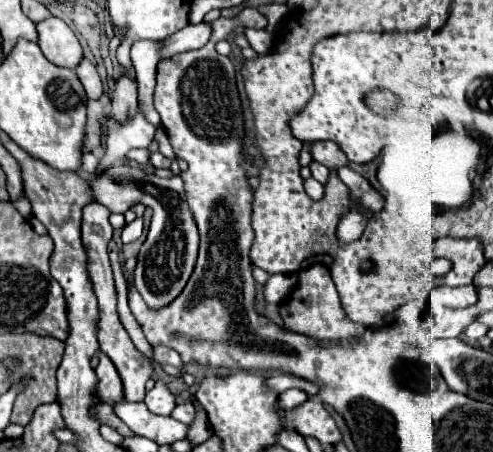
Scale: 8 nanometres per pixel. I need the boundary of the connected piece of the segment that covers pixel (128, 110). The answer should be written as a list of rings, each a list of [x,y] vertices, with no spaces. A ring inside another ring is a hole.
[[[123,75],[121,79],[115,81],[111,113],[115,115],[115,119],[125,121],[135,113],[135,105],[137,105],[137,81],[131,79],[129,75]]]

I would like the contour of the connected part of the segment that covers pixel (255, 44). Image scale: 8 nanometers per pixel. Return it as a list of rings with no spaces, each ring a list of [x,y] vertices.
[[[247,27],[245,29],[245,37],[247,37],[251,49],[255,49],[259,55],[273,49],[273,35],[267,33],[265,30],[256,30]]]

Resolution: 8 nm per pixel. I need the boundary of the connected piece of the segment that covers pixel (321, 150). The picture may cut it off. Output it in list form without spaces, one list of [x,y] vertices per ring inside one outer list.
[[[333,141],[311,143],[311,157],[313,157],[313,161],[323,163],[329,169],[339,169],[349,163],[347,157],[343,155],[343,151],[339,149],[339,145],[335,145]]]

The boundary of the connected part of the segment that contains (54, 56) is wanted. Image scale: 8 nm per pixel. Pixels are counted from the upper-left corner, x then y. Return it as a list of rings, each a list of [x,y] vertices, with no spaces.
[[[47,17],[37,23],[37,33],[39,33],[39,47],[43,55],[59,65],[59,67],[69,67],[75,69],[79,65],[79,59],[83,59],[83,51],[79,45],[79,39],[71,31],[67,23],[63,23],[57,17]]]

